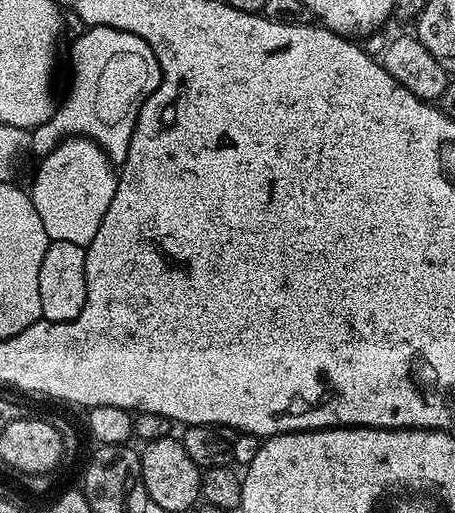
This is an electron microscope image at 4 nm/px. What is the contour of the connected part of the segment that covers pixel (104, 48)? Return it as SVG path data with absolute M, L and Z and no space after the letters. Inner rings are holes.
M87 27L77 42L95 50L95 64L91 71L79 71L72 77L71 83L75 88L71 95L75 99L67 99L63 104L60 102L51 119L30 132L31 151L42 157L58 146L60 140L84 136L95 142L107 156L113 157L116 164L122 165L137 117L147 98L159 88L163 71L151 46L128 31Z

